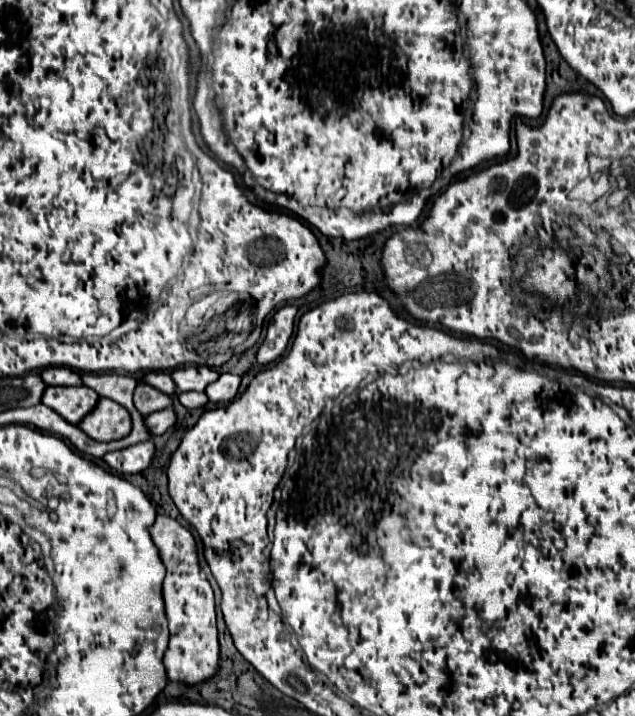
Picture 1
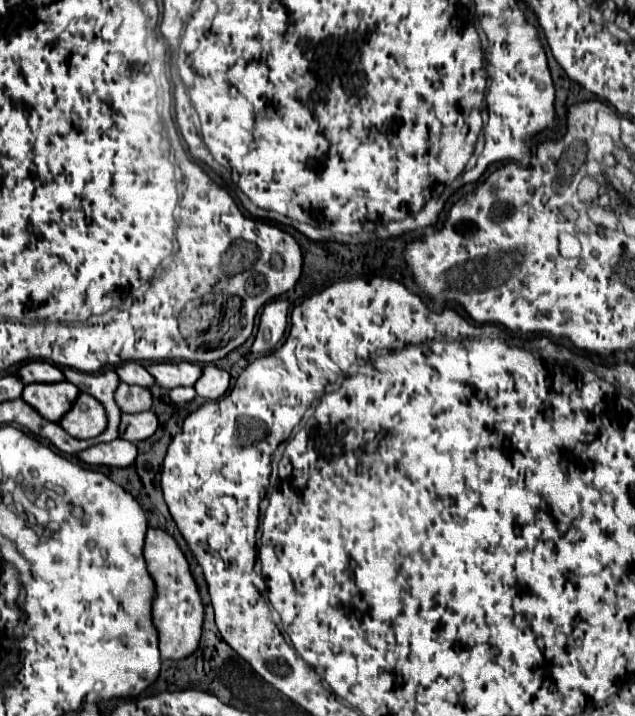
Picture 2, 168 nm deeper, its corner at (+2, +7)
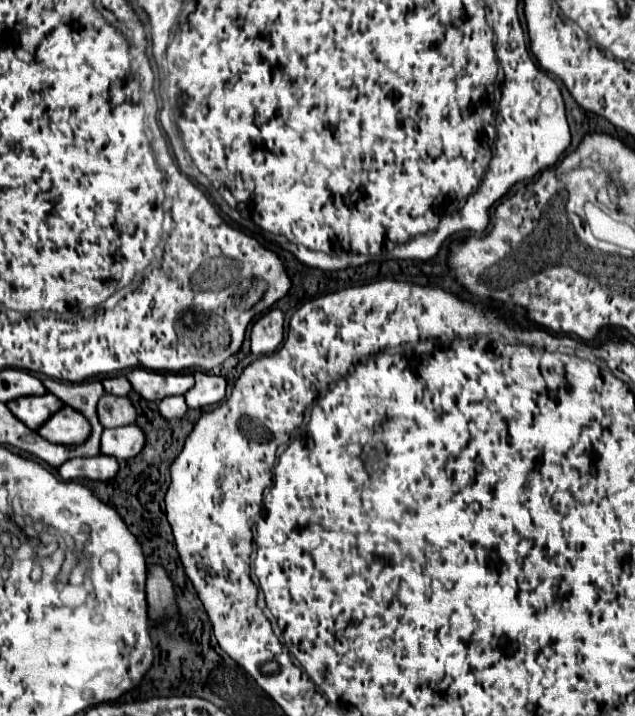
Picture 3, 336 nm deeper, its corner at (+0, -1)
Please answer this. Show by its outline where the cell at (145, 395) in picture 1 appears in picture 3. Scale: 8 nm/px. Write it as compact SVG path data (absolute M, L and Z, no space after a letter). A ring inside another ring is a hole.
M102 395L96 411L98 411L98 419L104 429L132 425L136 421L136 409L132 407L128 397Z

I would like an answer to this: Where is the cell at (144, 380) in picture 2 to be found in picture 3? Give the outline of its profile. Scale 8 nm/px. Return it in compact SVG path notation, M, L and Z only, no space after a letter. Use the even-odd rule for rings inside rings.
M124 375L106 377L106 379L102 379L102 385L104 385L104 391L112 393L112 395L126 395L132 391L132 387L130 387L130 383L126 383Z

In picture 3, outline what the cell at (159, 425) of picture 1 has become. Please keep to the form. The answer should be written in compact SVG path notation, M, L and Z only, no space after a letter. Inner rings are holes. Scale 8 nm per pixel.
M126 425L118 427L114 431L104 429L102 439L100 439L100 453L108 457L116 457L118 461L122 459L132 459L136 457L144 447L144 433L138 429L138 425Z

